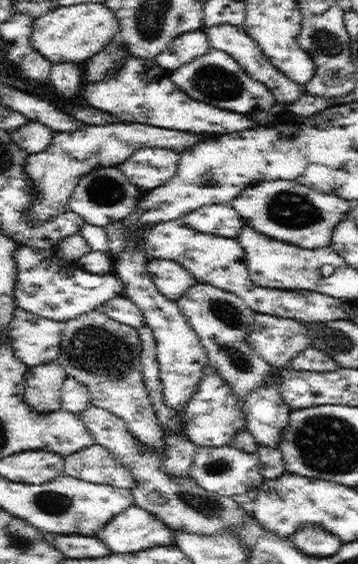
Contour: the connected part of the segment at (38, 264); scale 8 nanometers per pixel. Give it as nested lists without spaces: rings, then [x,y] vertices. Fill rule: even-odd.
[[[20,246],[16,251],[19,266],[19,285],[17,301],[20,307],[41,317],[66,322],[105,307],[108,301],[125,295],[127,286],[120,276],[113,274],[101,275],[84,269],[75,260],[66,260],[56,252],[35,249],[31,246]]]

